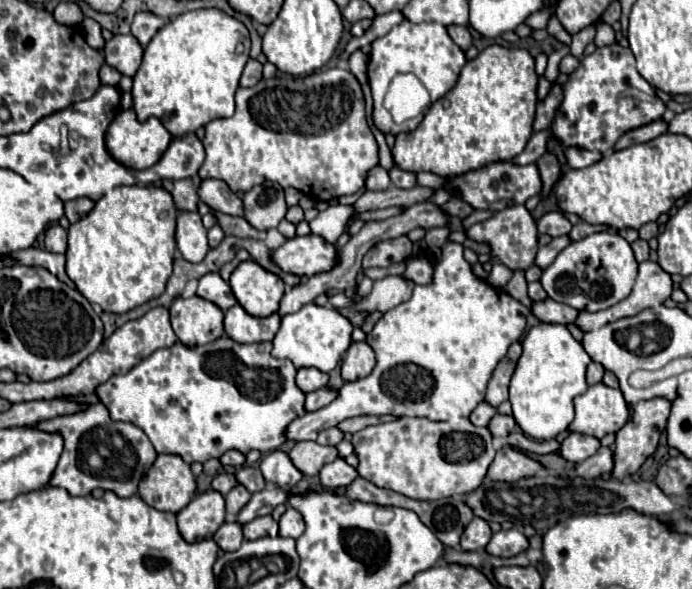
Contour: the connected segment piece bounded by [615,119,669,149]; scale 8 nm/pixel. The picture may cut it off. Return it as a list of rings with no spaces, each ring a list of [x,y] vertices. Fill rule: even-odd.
[[[657,119],[657,121],[651,121],[643,127],[637,127],[637,129],[631,129],[627,131],[617,143],[615,143],[615,149],[625,149],[629,145],[635,145],[635,143],[645,143],[645,141],[651,141],[663,133],[669,131],[669,125],[665,119]]]

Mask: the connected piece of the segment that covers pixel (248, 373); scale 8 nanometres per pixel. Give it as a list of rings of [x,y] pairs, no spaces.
[[[221,335],[219,339],[207,343],[207,345],[197,345],[197,347],[187,347],[183,345],[181,341],[177,341],[173,347],[169,349],[157,349],[153,355],[149,355],[147,359],[143,359],[139,365],[135,365],[129,373],[125,375],[117,375],[117,377],[111,377],[109,381],[97,385],[95,389],[95,395],[99,397],[99,401],[103,401],[103,405],[109,409],[111,417],[117,419],[117,421],[127,421],[127,423],[133,423],[137,425],[139,429],[145,431],[145,435],[151,439],[153,447],[157,453],[173,453],[173,455],[179,455],[183,457],[185,463],[205,463],[207,459],[213,459],[213,457],[221,457],[221,453],[225,451],[239,451],[243,455],[247,455],[249,451],[257,449],[261,453],[267,453],[267,451],[275,451],[279,449],[285,441],[287,441],[287,427],[291,421],[295,421],[297,417],[305,415],[305,393],[297,387],[295,383],[295,365],[291,361],[285,361],[285,359],[275,359],[271,357],[271,349],[273,349],[273,343],[271,341],[265,341],[265,343],[237,343],[233,341],[229,335]]]

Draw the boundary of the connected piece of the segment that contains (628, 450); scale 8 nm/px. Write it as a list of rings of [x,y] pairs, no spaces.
[[[665,397],[641,399],[635,405],[631,419],[615,433],[615,443],[613,443],[613,461],[615,461],[615,467],[611,471],[613,479],[623,481],[625,477],[637,473],[641,469],[641,465],[645,463],[645,459],[655,453],[659,437],[661,437],[661,433],[665,431],[665,425],[667,425],[669,411],[671,411],[671,401],[665,399]]]

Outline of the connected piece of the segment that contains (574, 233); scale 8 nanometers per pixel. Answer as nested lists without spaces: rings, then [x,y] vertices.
[[[581,221],[581,223],[577,223],[577,225],[571,229],[569,237],[571,237],[573,241],[579,241],[579,239],[583,239],[583,237],[587,237],[587,235],[595,233],[595,231],[607,231],[607,227],[603,227],[603,225],[595,227],[595,225],[591,225],[591,223],[585,223],[585,221]]]

